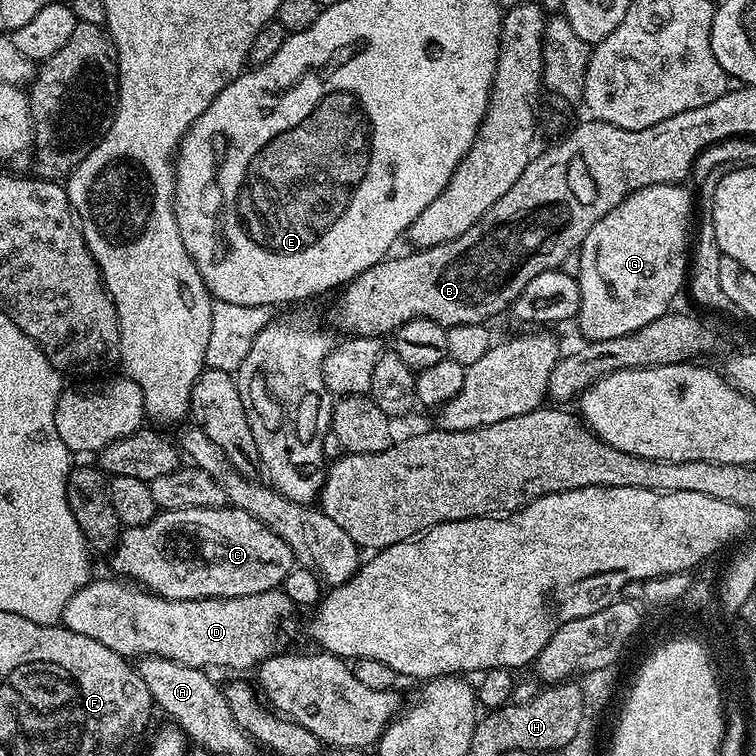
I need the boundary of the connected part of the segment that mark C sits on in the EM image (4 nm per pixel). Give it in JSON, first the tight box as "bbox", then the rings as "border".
{"bbox":[110,506,298,600],"border":[[[225,506],[222,508],[169,508],[157,511],[146,526],[124,528],[120,541],[110,553],[117,577],[135,582],[156,596],[171,600],[205,600],[206,598],[242,598],[279,589],[298,561],[290,546],[274,530],[266,527],[254,514]]]}

